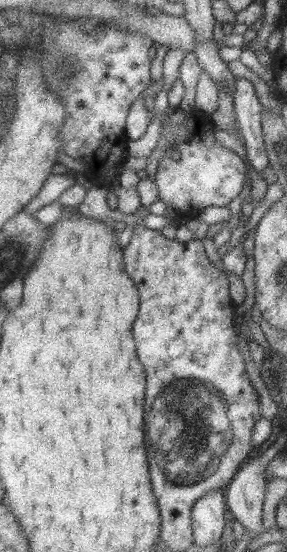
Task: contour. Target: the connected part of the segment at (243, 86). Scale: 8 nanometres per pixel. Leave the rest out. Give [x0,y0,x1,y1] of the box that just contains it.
[233,78,270,175]

